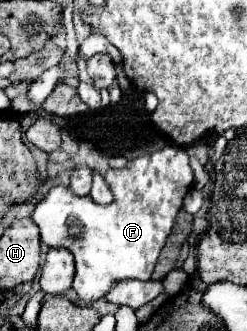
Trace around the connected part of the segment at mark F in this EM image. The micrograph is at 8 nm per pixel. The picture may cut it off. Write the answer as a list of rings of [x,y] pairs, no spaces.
[[[167,144],[165,148],[149,156],[129,160],[123,168],[109,168],[104,179],[115,196],[109,206],[99,206],[89,196],[81,198],[69,188],[57,186],[49,190],[49,194],[37,204],[31,216],[33,222],[39,226],[41,240],[49,248],[67,248],[75,256],[77,296],[83,302],[95,302],[99,298],[105,298],[113,284],[121,280],[151,280],[159,252],[165,246],[165,240],[183,206],[183,198],[193,184],[193,170],[189,166],[189,155],[185,148]]]

